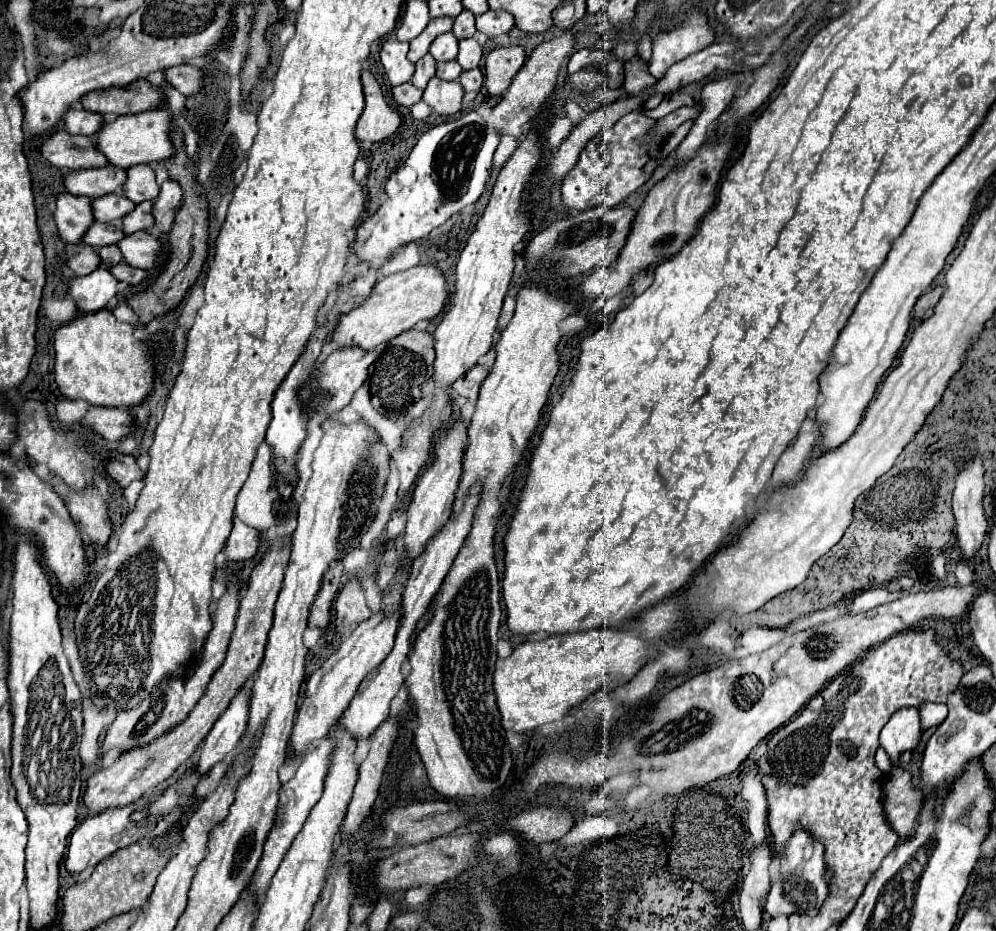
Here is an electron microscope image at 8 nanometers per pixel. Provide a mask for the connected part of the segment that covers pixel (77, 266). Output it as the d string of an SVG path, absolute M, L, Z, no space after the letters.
M86 243L66 245L66 253L68 253L68 267L80 277L90 275L92 271L96 271L100 267L98 251Z

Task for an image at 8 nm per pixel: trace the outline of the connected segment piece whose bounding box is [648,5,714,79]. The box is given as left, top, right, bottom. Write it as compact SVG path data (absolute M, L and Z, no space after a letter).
M692 5L688 9L686 21L680 27L656 33L648 71L656 79L660 79L670 65L708 47L712 41L714 41L714 31L708 27L706 15L700 13L698 5Z

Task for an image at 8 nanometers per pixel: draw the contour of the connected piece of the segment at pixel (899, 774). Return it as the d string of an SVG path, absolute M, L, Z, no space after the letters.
M894 767L884 779L884 813L902 841L914 835L918 809L922 809L922 795L912 785L912 775L906 769Z

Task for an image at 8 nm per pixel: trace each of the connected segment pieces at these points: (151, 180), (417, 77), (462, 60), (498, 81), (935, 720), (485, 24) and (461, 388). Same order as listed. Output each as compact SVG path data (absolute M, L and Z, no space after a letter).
M136 165L128 169L128 181L124 185L124 193L128 199L132 199L134 203L142 203L142 201L154 201L158 197L158 183L154 177L154 171L150 165Z
M424 55L418 63L416 63L416 73L412 77L412 85L418 89L426 89L428 81L436 75L436 61L432 59L432 55Z
M474 37L462 39L460 41L460 53L456 57L460 67L464 67L464 71L474 69L480 65L480 59L482 59L482 47L476 43L476 39Z
M510 45L510 47L494 47L486 57L486 87L490 95L502 95L512 77L524 65L524 47Z
M924 701L920 703L918 707L922 731L925 732L936 724L936 727L946 719L948 715L948 707L944 703L936 705L936 703L930 703L930 701Z
M486 11L484 15L476 17L476 29L486 33L488 37L508 33L514 27L514 17L506 11Z
M480 365L472 367L470 371L466 371L466 373L452 385L452 387L454 387L454 393L458 393L458 395L462 395L462 397L466 397L466 399L470 399L470 401L476 401L476 399L478 399L480 385L482 385L482 381L486 379L486 375L488 375L488 371L486 371L484 367L480 367Z

